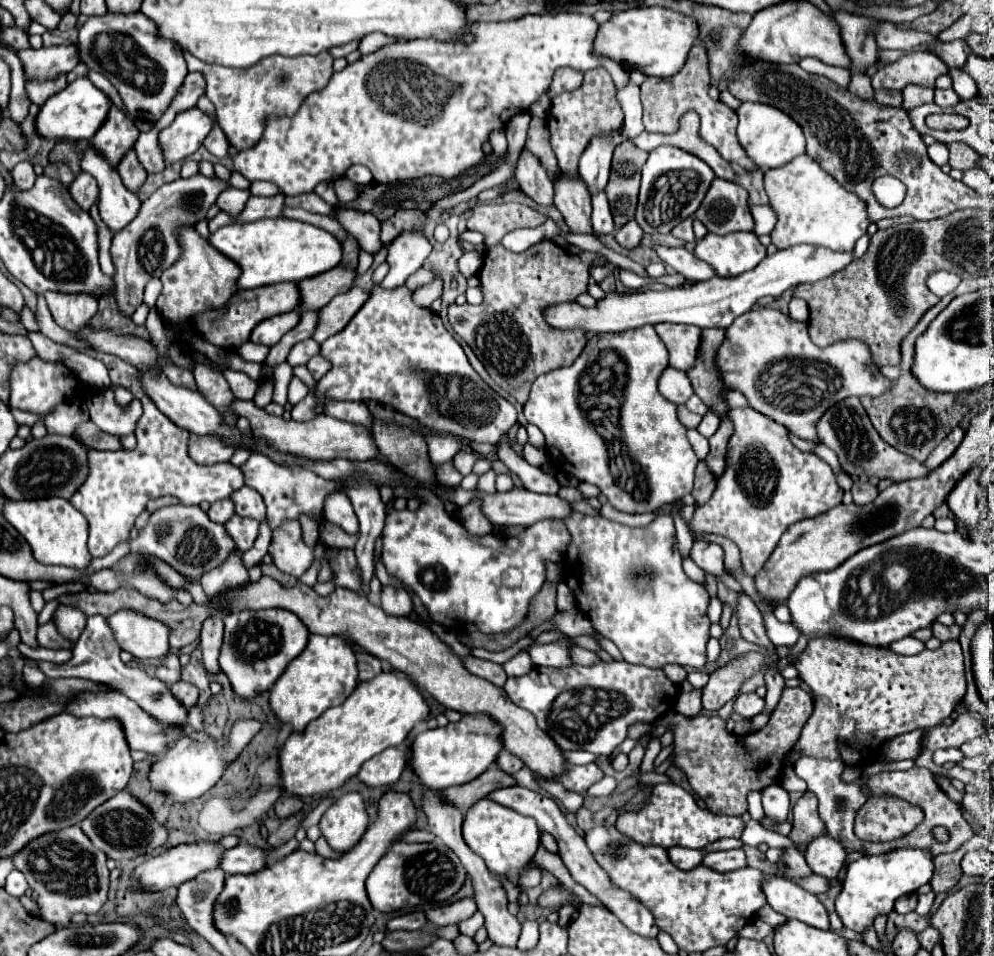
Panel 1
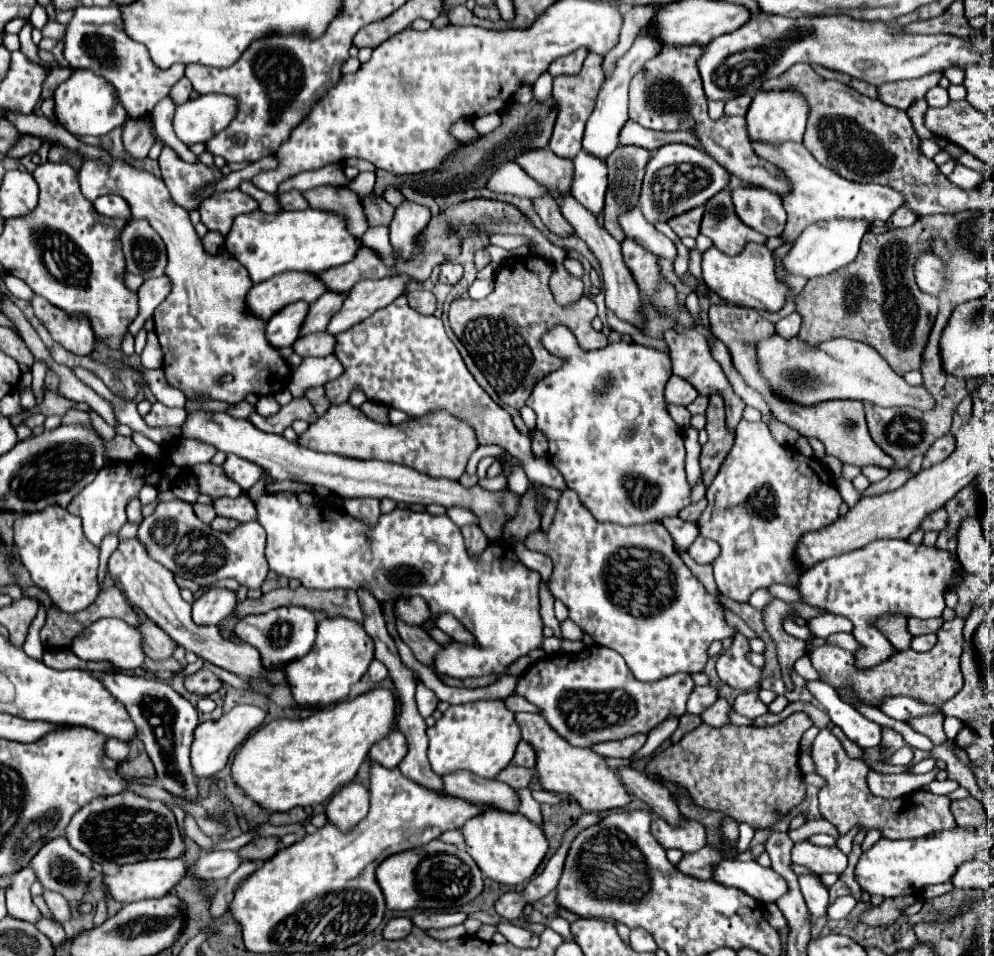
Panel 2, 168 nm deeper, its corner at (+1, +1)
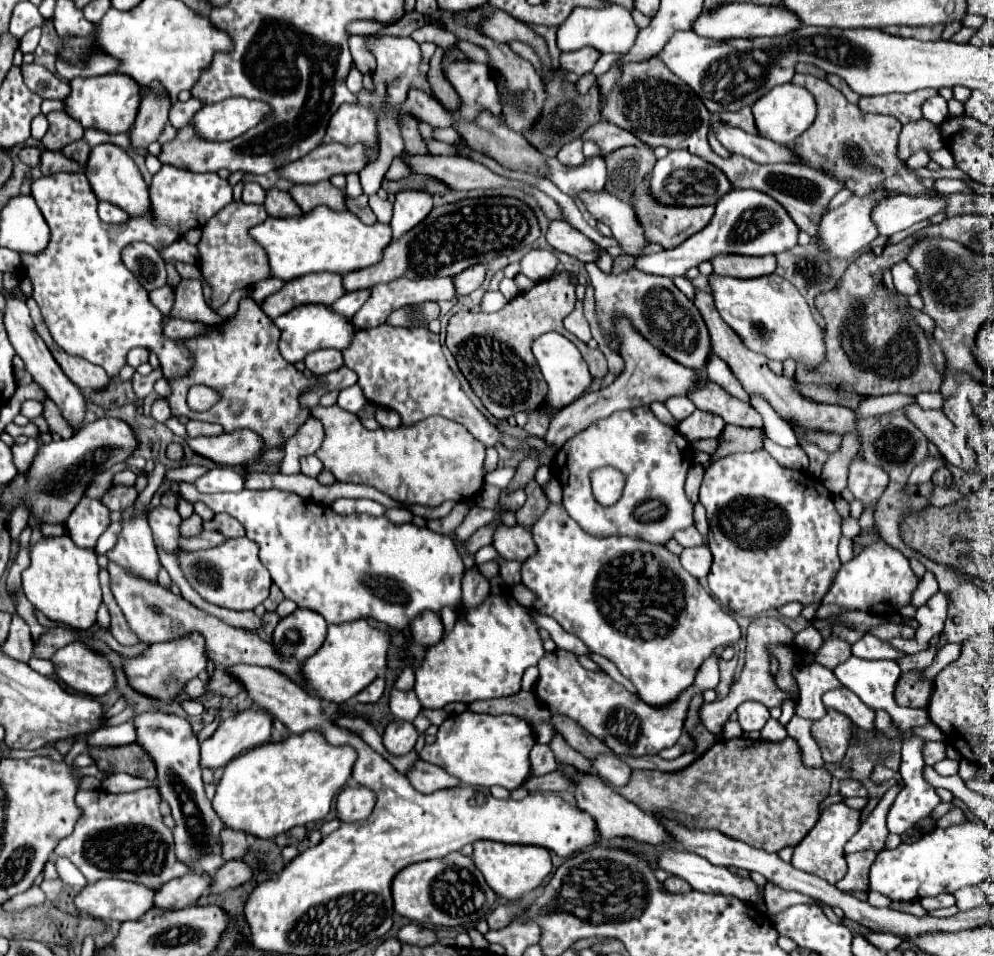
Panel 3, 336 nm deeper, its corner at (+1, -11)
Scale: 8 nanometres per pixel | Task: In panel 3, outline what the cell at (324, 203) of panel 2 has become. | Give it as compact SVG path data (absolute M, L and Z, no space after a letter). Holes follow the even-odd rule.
M322 180L316 184L294 184L288 192L300 204L302 212L310 212L320 204L332 210L346 210L344 192L334 188L328 180Z

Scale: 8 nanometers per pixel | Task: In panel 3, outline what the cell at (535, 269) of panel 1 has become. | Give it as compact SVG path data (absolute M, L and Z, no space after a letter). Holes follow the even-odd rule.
M556 272L552 278L548 280L542 280L538 282L530 292L524 292L520 294L518 298L514 298L512 302L508 302L500 312L494 312L494 314L474 314L470 310L460 310L456 312L450 322L448 322L448 328L446 328L446 346L448 350L454 354L456 358L456 364L460 368L460 372L466 376L470 388L474 390L474 394L482 400L484 408L498 420L506 420L518 412L534 412L546 398L548 394L548 384L544 382L540 370L538 370L538 364L530 352L530 340L534 336L540 336L544 332L560 332L564 334L570 342L574 342L578 346L578 350L582 352L584 360L588 362L590 366L590 372L592 372L592 378L598 380L598 378L604 378L608 374L608 366L606 366L606 358L600 350L592 350L588 348L584 342L580 342L574 334L570 334L564 326L562 326L562 320L574 310L574 304L576 304L576 292L574 292L574 284L572 284L572 274L570 272Z

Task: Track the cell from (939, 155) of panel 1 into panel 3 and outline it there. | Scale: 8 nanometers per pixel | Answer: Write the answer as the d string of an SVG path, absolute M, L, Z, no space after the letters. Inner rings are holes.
M918 150L918 152L914 152L914 154L906 160L906 166L908 166L908 168L922 168L922 166L926 166L928 162L930 162L928 154L926 154L924 150Z

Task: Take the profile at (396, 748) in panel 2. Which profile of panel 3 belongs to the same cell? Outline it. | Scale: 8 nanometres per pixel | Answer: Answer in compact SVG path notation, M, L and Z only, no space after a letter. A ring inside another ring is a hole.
M392 720L384 732L384 746L396 756L414 750L416 740L418 740L418 730L414 728L412 722L406 720Z

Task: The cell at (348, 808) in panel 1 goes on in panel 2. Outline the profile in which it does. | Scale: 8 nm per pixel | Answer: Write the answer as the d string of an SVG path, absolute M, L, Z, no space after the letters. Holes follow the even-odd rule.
M346 784L326 804L328 822L340 832L350 832L368 814L368 790L358 784Z

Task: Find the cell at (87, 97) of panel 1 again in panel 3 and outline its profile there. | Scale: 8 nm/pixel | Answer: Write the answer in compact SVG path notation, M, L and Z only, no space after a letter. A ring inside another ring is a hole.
M106 74L92 78L74 78L70 82L72 96L66 98L66 112L72 114L84 128L98 128L110 134L128 132L140 108L140 84L126 74Z

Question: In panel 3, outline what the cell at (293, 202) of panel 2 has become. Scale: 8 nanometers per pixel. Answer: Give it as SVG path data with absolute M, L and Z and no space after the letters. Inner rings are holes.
M276 188L266 190L264 206L266 206L268 214L274 218L286 218L286 216L300 216L302 214L300 206L292 200L292 196L288 192L282 192Z

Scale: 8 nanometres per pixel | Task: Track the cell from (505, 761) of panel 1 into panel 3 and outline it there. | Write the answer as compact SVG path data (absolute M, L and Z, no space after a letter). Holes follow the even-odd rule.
M536 744L530 752L530 762L532 762L532 772L534 774L548 774L552 770L556 770L556 760L554 754L550 752L550 748L546 744Z

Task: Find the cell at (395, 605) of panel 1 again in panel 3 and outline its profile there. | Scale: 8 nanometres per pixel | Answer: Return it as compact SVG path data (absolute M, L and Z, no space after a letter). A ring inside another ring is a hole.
M426 610L422 614L418 614L412 622L410 622L410 630L412 630L412 640L416 644L422 646L434 646L436 642L442 640L444 636L444 626L440 620L440 614Z

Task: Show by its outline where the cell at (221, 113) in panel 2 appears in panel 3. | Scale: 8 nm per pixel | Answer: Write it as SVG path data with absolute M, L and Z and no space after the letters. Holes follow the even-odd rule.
M226 98L216 104L206 104L194 116L194 126L202 138L232 140L254 128L270 114L270 104L248 98Z

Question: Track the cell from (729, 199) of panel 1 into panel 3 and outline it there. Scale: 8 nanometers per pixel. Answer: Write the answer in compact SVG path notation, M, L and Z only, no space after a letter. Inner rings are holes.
M716 256L712 260L714 272L718 276L732 276L732 278L758 278L768 276L776 270L776 258L774 256L762 256L762 258L750 258L750 256Z

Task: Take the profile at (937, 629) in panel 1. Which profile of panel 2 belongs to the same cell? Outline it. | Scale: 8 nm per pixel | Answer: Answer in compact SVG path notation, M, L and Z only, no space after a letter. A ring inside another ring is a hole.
M910 618L908 620L908 632L912 636L922 636L922 634L932 634L932 632L938 632L938 628L944 624L942 618L930 618L930 620L916 620L916 618Z

